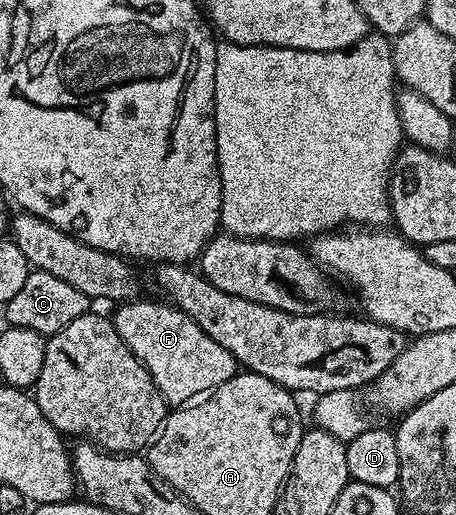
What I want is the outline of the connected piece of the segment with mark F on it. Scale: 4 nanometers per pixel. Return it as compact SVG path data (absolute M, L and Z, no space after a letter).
M133 299L117 304L111 314L118 335L130 351L150 371L158 391L172 407L183 407L203 398L219 385L228 385L238 370L236 358L226 351L194 319L171 303Z

